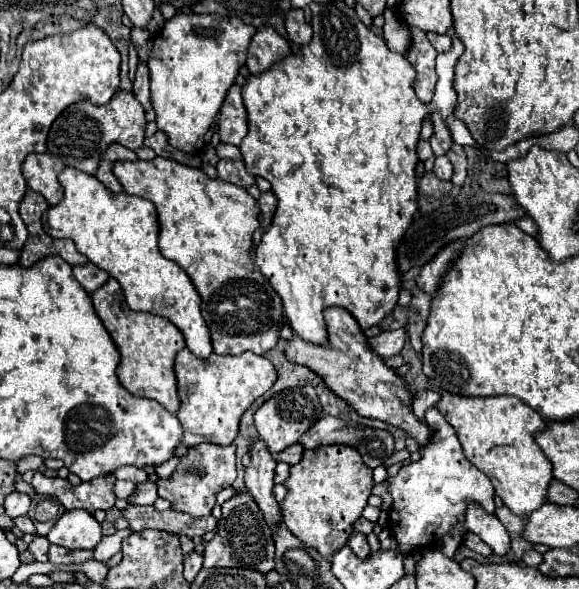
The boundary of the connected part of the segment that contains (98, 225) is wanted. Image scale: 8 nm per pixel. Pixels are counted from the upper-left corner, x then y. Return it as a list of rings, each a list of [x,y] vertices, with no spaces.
[[[66,167],[58,175],[58,181],[64,187],[64,199],[42,215],[44,231],[56,239],[72,239],[82,255],[120,283],[124,299],[132,311],[156,313],[172,321],[184,335],[186,347],[196,357],[210,357],[212,341],[200,315],[198,293],[190,277],[174,261],[162,257],[158,249],[160,227],[156,207],[142,197],[112,193],[92,175],[72,167]]]

